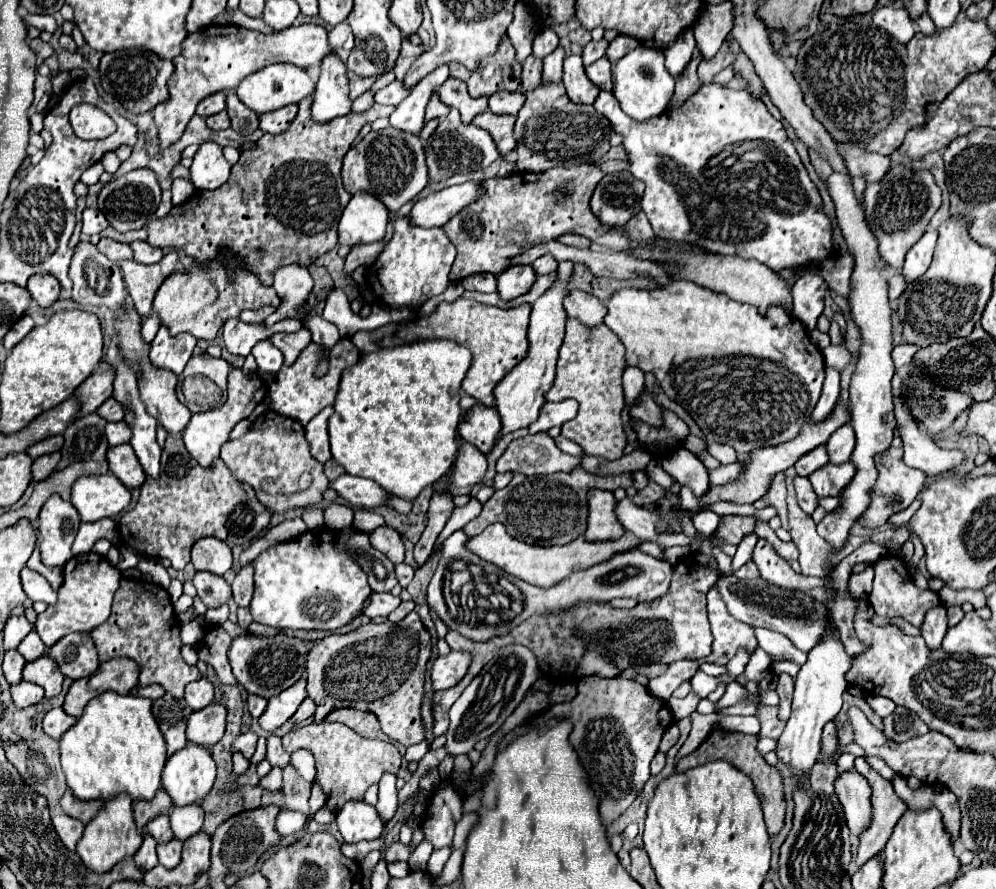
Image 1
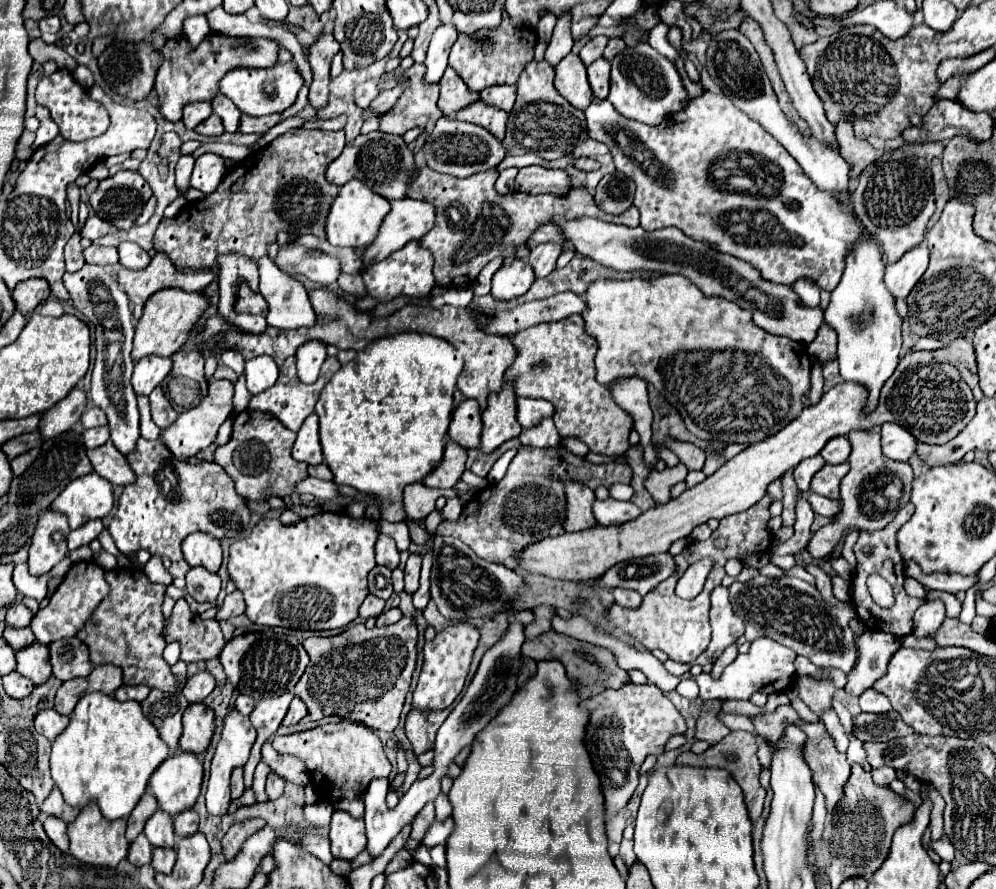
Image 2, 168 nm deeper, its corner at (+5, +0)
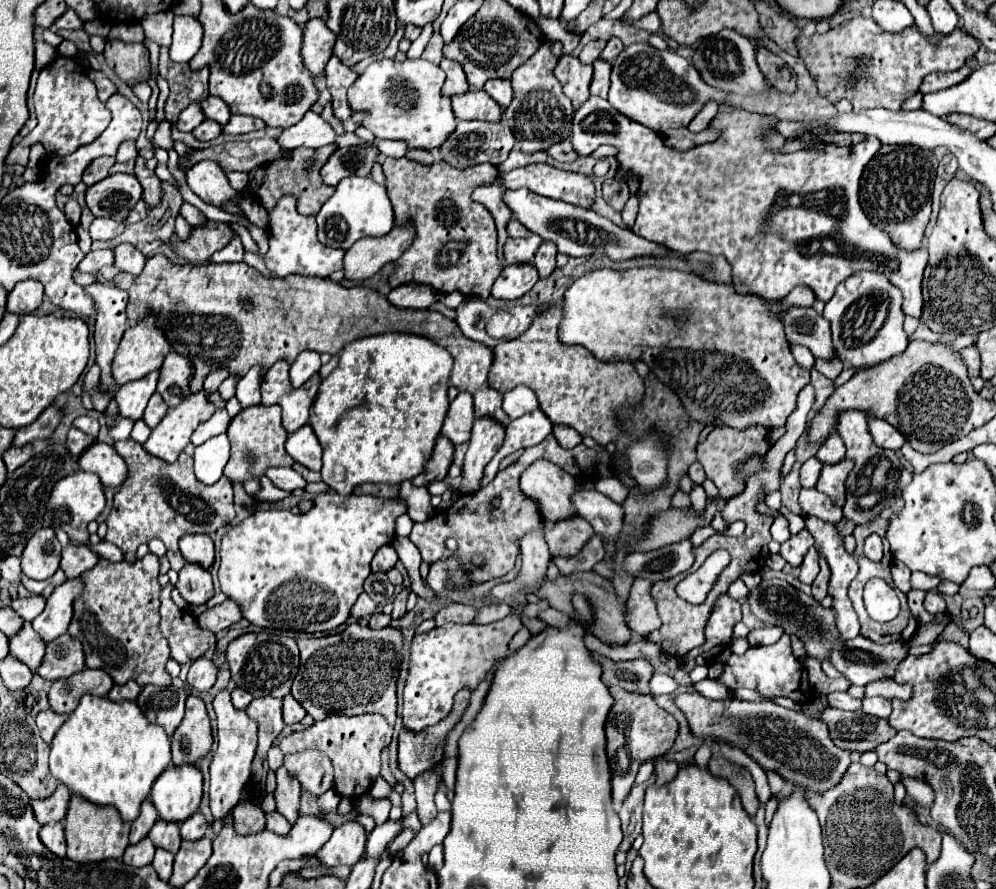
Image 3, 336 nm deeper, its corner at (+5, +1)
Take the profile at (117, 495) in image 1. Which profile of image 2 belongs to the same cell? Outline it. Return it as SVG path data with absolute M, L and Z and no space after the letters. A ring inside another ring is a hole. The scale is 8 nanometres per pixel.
M92 472L72 480L50 504L50 508L64 514L70 530L76 530L88 520L104 518L112 510L112 504L114 496L110 482Z

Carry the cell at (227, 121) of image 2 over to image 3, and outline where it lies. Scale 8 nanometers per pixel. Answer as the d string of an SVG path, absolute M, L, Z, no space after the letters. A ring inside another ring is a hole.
M208 97L208 99L204 99L200 105L202 105L204 115L206 115L208 119L220 123L222 127L230 121L230 115L232 115L232 113L230 113L230 109L226 107L226 103L224 103L222 99L218 99L218 97Z

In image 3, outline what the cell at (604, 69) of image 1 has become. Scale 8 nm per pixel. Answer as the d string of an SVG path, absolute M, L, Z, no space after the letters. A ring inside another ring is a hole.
M598 59L594 63L594 77L592 77L592 83L590 83L590 93L606 99L608 87L610 87L610 63Z

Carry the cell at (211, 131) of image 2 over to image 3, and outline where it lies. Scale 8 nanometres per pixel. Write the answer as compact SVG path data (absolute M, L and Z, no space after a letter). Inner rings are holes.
M206 119L206 121L202 121L192 133L194 133L194 137L200 139L200 141L210 141L210 139L216 139L218 135L222 135L222 127L220 127L218 123Z

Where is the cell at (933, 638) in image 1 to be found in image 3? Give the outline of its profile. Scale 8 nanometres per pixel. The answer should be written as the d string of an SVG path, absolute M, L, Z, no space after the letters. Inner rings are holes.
M928 591L926 599L924 599L924 607L926 607L928 613L938 615L938 613L946 611L946 601L944 601L944 597L938 591Z

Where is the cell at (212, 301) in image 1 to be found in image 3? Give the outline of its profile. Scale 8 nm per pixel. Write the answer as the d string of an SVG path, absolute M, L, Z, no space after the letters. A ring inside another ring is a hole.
M146 315L146 319L140 319L124 333L112 365L112 375L118 385L162 367L162 359L170 353L170 341L162 327L156 325L156 319L158 315Z

